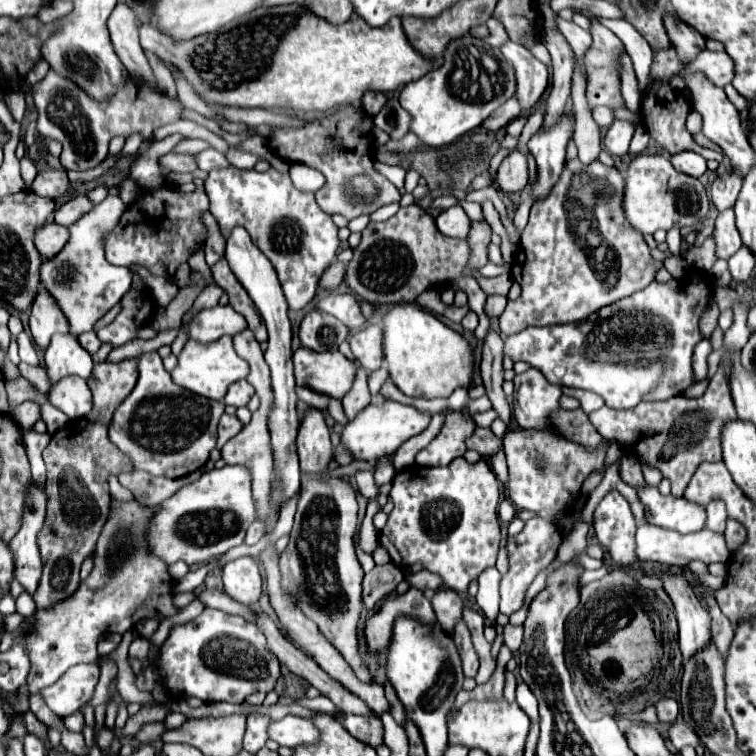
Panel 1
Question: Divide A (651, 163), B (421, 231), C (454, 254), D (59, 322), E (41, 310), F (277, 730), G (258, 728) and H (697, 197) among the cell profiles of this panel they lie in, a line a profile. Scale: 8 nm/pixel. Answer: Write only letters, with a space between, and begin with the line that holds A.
A H
B C
D E
F
G

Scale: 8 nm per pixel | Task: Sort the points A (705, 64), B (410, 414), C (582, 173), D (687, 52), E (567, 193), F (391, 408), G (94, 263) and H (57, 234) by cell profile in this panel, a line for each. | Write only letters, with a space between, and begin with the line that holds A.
A
B F
C E
D
G
H

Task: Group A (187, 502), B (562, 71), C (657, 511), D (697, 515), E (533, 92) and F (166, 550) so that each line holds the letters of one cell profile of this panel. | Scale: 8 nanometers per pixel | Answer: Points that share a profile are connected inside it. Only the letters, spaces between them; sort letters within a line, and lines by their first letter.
A F
B
C D
E

